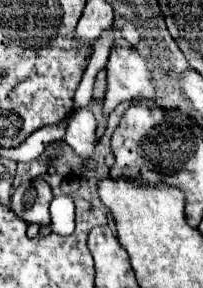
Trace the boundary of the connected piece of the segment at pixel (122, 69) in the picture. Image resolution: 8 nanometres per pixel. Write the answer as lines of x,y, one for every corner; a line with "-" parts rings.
113,48
107,62
105,114
125,100
155,102
155,86
143,58
133,48

